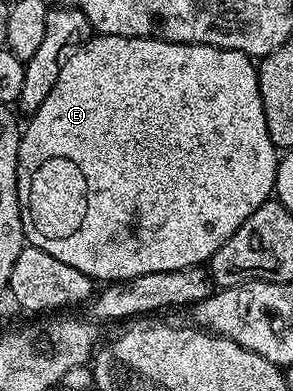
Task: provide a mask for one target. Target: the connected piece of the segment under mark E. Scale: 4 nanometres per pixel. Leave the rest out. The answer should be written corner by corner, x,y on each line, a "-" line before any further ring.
96,34
87,40
69,61
61,65
61,77
57,77
57,85
49,89
49,97
45,97
45,102
41,104
41,109
37,109
34,115
30,116
31,123
26,128
22,128
19,137
19,168
17,169
17,189
19,190
20,217
23,222
23,233
26,242
32,247
41,249
49,253
49,257
57,257
57,261
65,261
65,265
73,265
73,269
81,269
92,281
114,281
116,279
132,279
141,277
145,273
169,273
170,271
180,271
186,267
197,267
206,264
241,229
241,225
249,216
257,210
262,203
268,202
272,198
275,190
275,168
277,166
277,149
269,137
269,129
265,125
265,113
261,105
261,93
259,92
259,73
252,56
234,51
233,49
221,49
220,47
210,47
200,43
170,43
164,39
130,39
120,35

